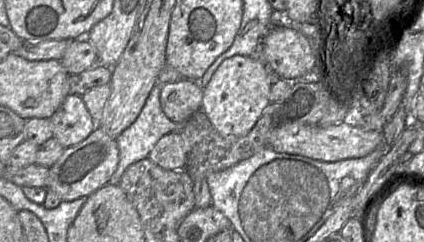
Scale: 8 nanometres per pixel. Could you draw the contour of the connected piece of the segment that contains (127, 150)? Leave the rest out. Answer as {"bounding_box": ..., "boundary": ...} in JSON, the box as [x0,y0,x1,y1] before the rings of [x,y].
{"bounding_box":[111,82,183,185],"boundary":[[[158,82],[153,86],[137,119],[116,138],[119,163],[111,177],[111,184],[118,185],[130,165],[147,158],[162,136],[179,131],[183,125],[173,122],[163,112],[161,87]]]}

